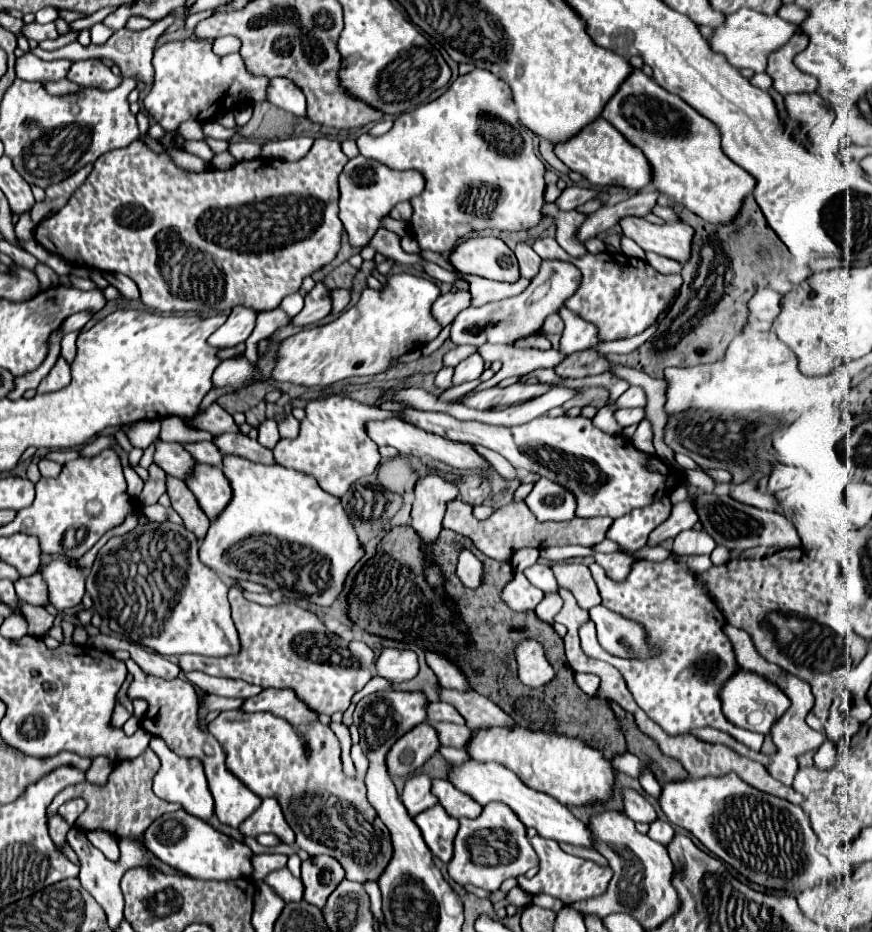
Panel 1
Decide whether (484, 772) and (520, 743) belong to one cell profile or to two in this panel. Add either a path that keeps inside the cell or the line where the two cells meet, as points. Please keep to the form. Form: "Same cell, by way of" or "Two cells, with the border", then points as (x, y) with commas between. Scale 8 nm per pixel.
Two cells, with the border (471, 758), (480, 763), (500, 763), (500, 765), (516, 773), (522, 780), (522, 783), (525, 783), (528, 787), (546, 793)

